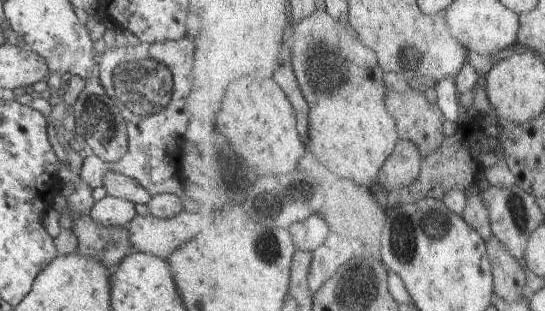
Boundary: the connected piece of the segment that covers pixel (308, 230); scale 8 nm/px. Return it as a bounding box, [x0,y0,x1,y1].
[292,214,332,252]

